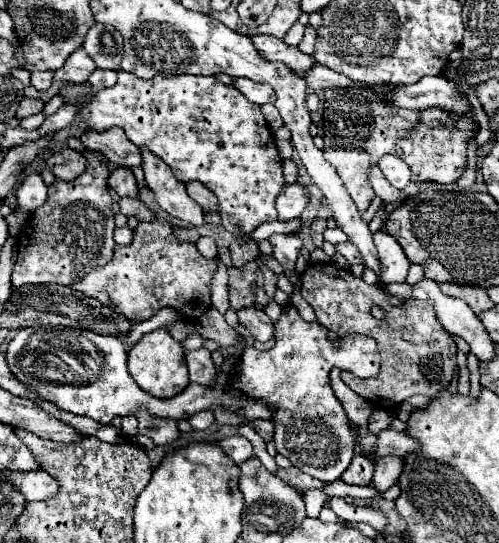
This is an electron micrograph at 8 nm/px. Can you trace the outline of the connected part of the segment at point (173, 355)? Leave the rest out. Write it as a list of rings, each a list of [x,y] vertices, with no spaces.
[[[155,329],[151,333],[145,333],[131,349],[129,349],[129,373],[133,381],[149,395],[153,397],[173,397],[181,393],[189,385],[189,371],[185,363],[185,349],[179,341],[175,341],[169,331]]]

